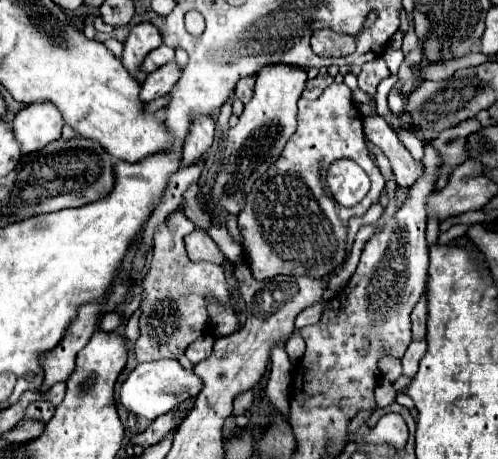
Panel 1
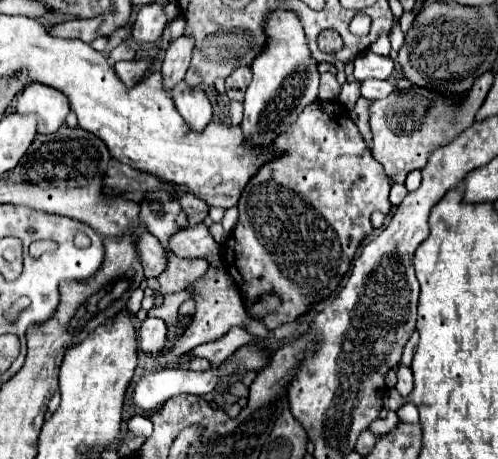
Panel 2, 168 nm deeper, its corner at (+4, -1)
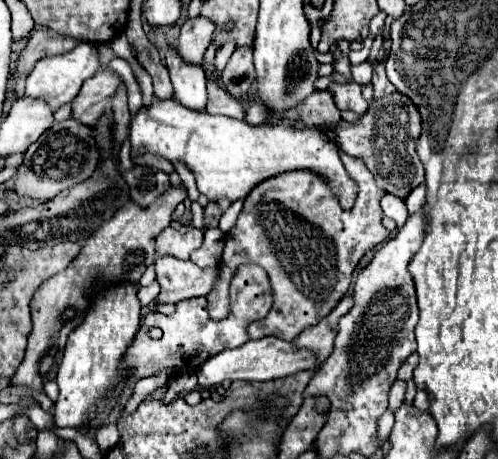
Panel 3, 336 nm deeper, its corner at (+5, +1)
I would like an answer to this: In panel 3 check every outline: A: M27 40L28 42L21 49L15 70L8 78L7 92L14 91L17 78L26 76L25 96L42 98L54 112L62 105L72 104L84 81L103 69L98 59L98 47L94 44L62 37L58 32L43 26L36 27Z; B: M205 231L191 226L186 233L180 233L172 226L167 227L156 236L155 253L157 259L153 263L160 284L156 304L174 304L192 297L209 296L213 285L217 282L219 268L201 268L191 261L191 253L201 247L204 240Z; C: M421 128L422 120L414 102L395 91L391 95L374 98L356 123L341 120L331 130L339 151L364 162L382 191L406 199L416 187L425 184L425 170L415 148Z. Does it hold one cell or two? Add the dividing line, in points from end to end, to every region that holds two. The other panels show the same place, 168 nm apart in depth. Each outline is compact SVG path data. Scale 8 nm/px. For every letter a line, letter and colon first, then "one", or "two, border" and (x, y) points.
A: two, border (80, 41), (66, 52), (43, 56), (29, 70), (27, 76)
B: two, border (157, 257), (170, 255), (190, 260)
C: one

